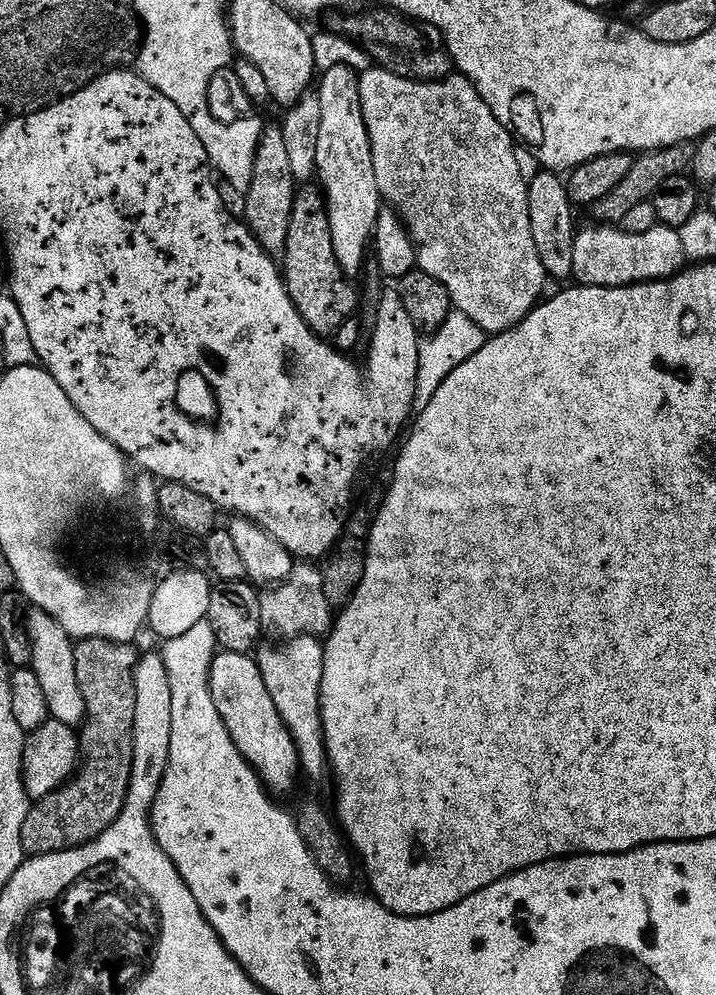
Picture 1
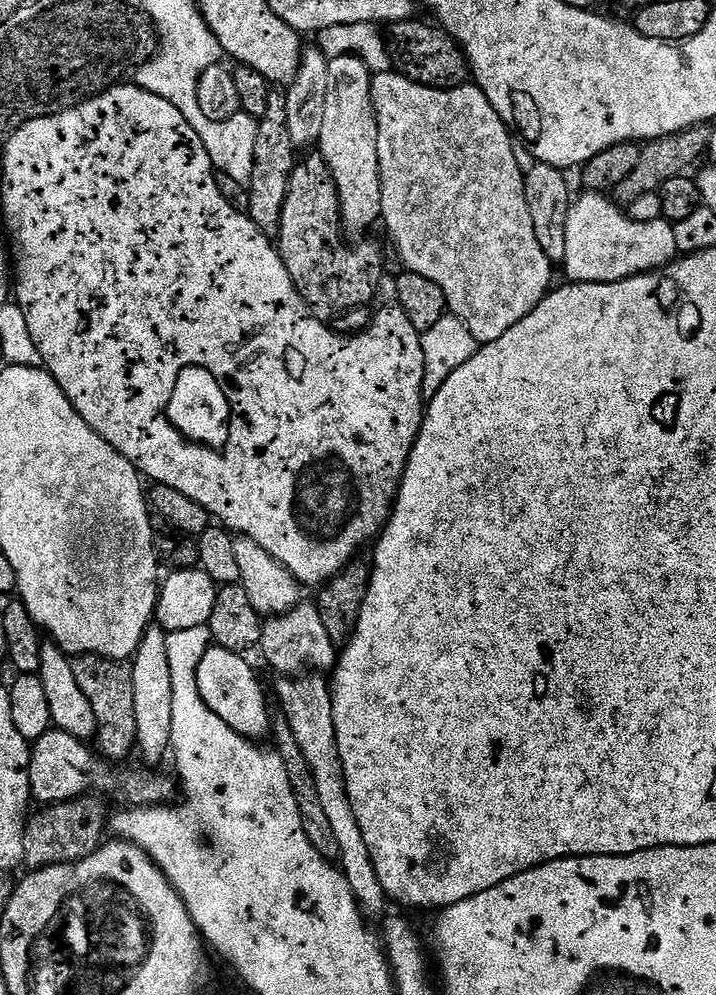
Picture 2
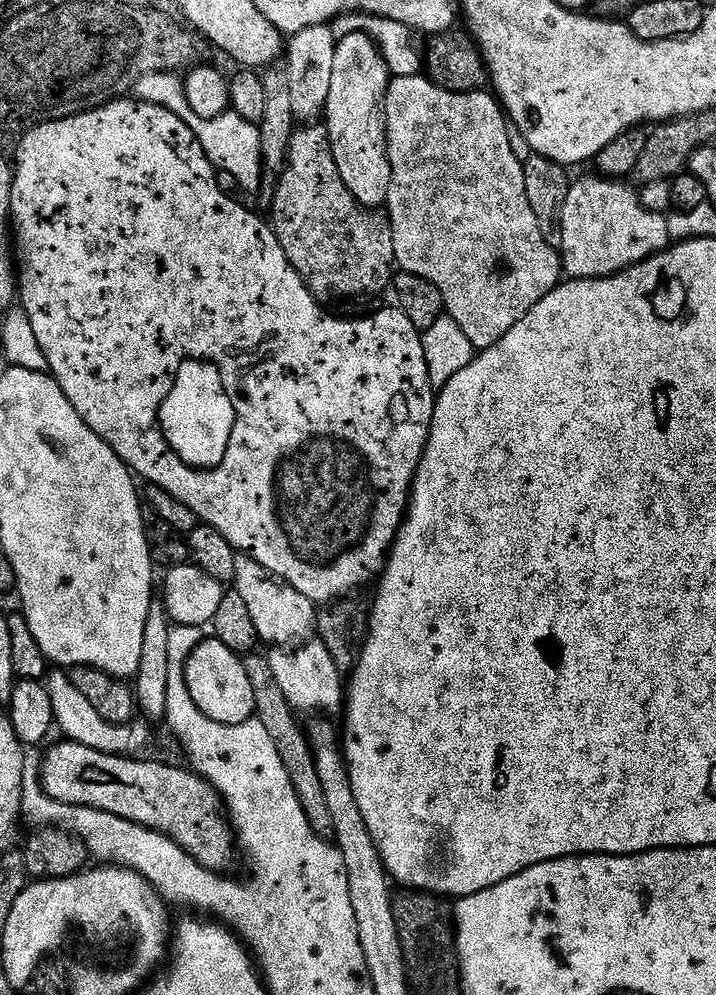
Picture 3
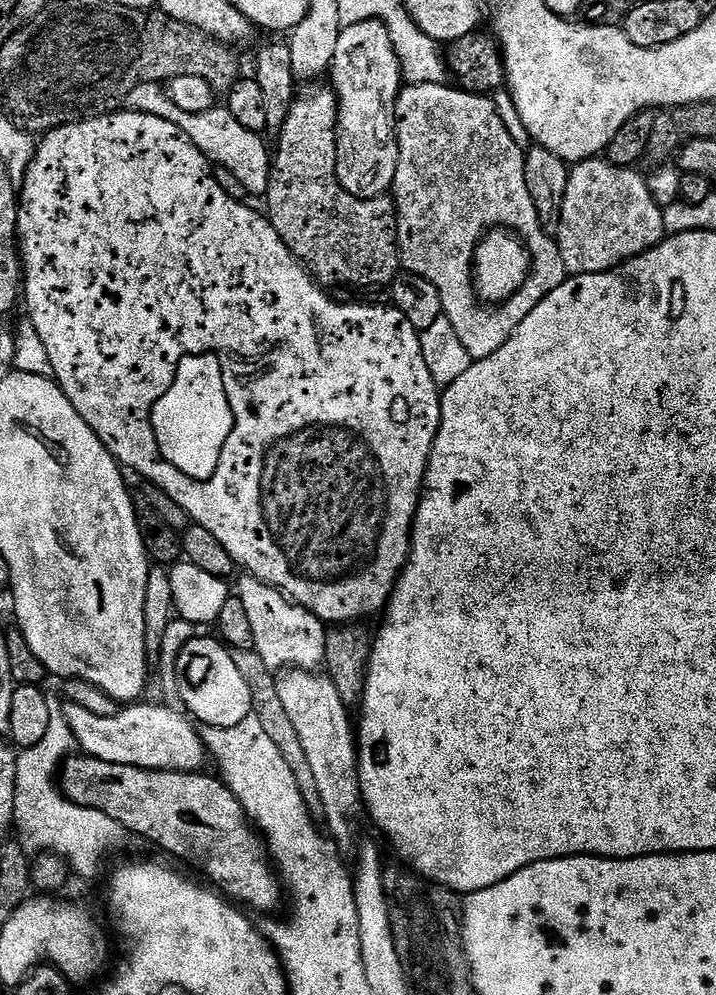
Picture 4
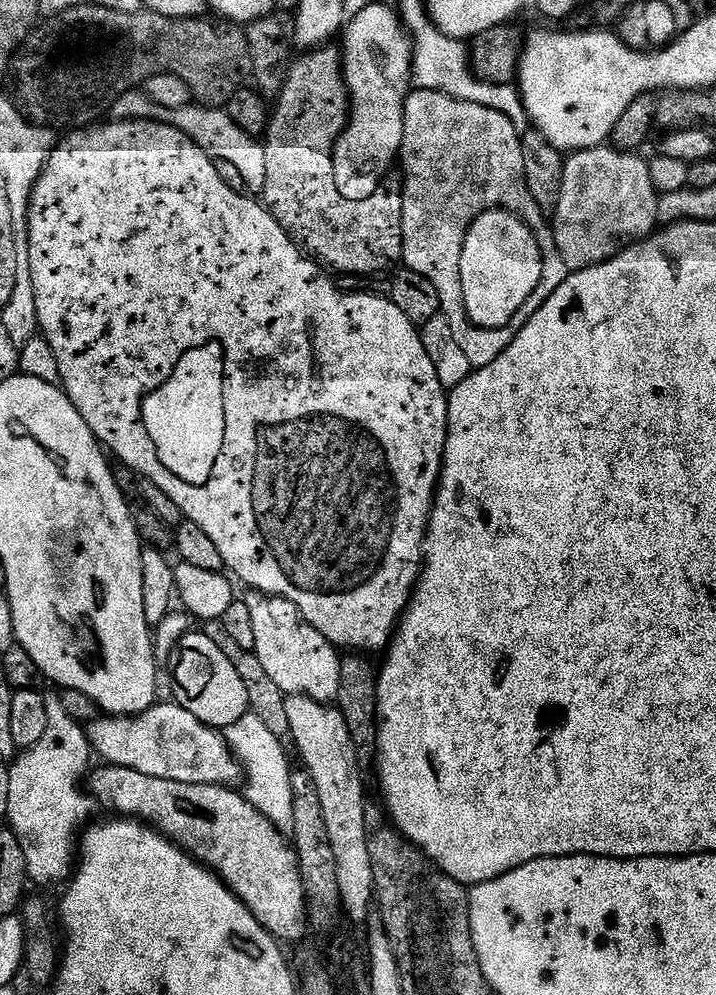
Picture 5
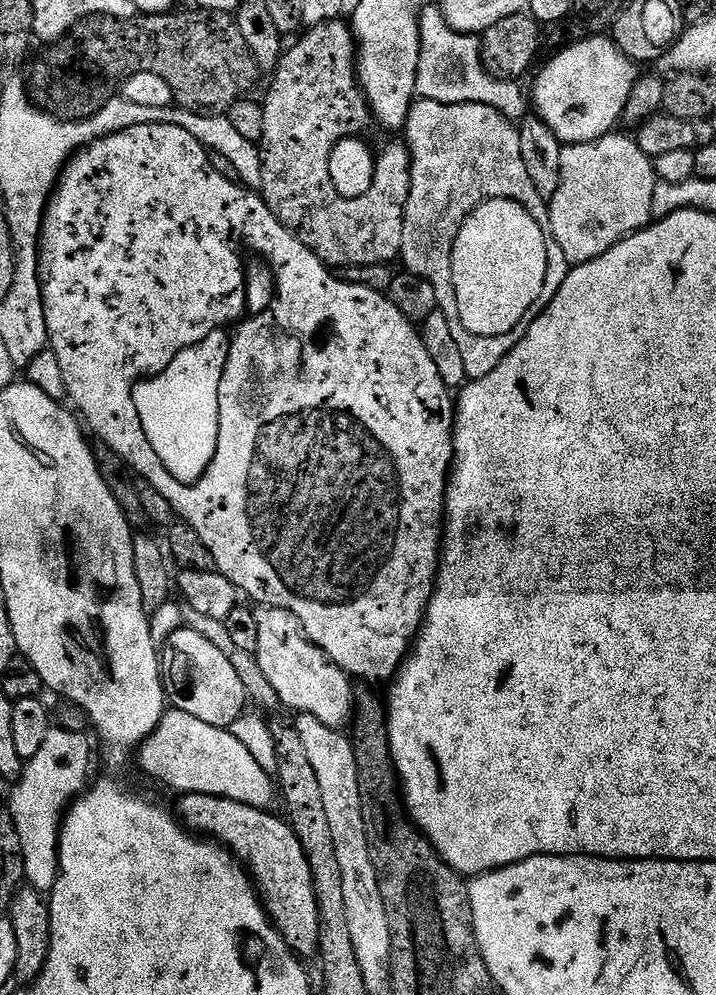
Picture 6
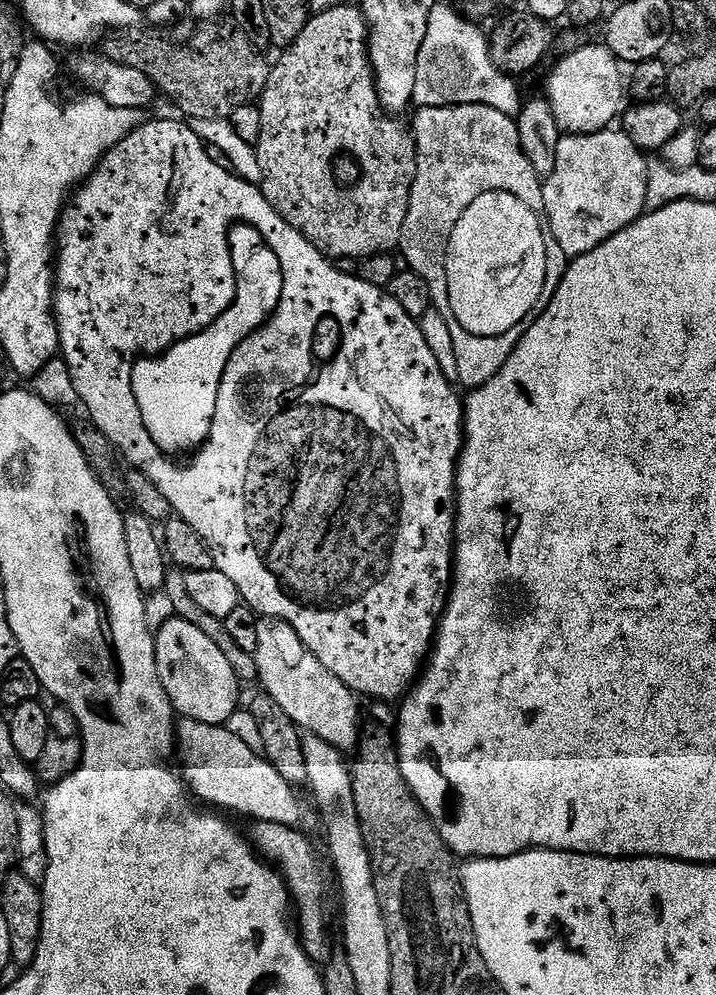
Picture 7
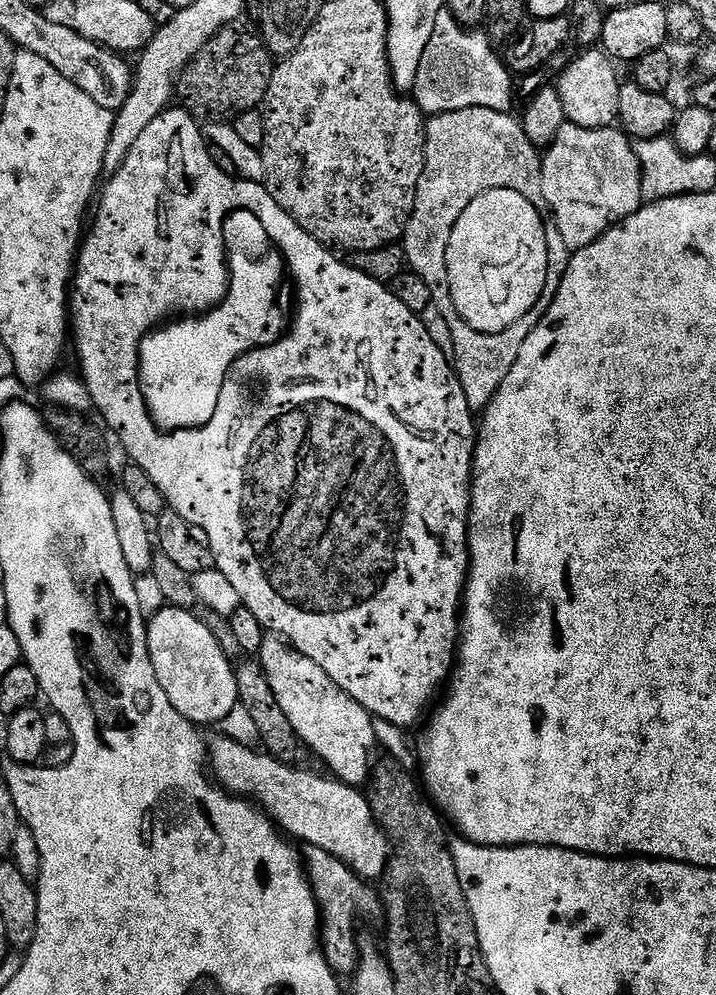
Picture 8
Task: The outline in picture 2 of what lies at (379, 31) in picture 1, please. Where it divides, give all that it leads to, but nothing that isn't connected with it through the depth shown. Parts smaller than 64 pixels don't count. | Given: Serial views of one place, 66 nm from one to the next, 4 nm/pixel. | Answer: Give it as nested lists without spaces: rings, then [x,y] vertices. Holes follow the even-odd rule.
[[[420,18],[391,25],[390,47],[403,75],[431,88],[457,88],[469,83],[470,67],[464,50],[450,33],[435,23],[423,24]]]

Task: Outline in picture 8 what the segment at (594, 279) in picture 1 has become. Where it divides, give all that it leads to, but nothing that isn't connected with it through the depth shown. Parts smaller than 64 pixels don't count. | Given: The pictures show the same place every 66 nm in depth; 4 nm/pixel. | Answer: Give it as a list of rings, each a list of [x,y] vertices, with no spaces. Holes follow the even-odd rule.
[[[565,122],[547,145],[540,169],[544,202],[556,223],[555,235],[566,242],[569,253],[580,252],[593,244],[601,234],[634,215],[644,200],[633,141],[616,126],[583,128]]]

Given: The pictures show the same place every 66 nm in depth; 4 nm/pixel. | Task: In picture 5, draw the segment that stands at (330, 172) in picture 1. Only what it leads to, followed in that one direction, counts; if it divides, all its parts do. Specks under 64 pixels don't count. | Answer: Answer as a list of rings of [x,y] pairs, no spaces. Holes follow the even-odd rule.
[[[369,2],[361,12],[355,13],[347,21],[346,27],[342,32],[342,39],[344,38],[344,44],[342,43],[342,59],[344,61],[344,81],[348,87],[348,99],[351,104],[350,115],[348,118],[348,124],[344,127],[344,133],[336,139],[336,145],[332,151],[332,161],[334,162],[334,186],[340,188],[340,192],[348,200],[365,200],[370,198],[370,194],[374,194],[374,190],[378,190],[380,183],[389,175],[388,172],[397,163],[400,147],[402,146],[402,138],[404,137],[404,103],[408,100],[408,93],[413,87],[412,80],[412,38],[411,35],[404,27],[404,23],[400,18],[400,13],[395,7],[392,8],[388,4],[376,4],[376,2]]]

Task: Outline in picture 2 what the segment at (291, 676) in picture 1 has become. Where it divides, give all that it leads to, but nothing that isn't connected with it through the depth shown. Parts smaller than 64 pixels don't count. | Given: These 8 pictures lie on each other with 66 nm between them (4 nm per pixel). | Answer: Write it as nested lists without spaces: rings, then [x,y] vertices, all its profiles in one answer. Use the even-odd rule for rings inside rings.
[[[305,674],[297,675],[295,678],[280,678],[276,684],[276,696],[280,699],[280,709],[279,711],[288,719],[288,725],[290,726],[290,730],[294,730],[294,742],[298,742],[298,750],[302,750],[302,754],[306,757],[306,762],[310,765],[310,774],[314,774],[314,786],[318,789],[318,798],[322,801],[322,806],[324,807],[326,813],[326,819],[330,821],[330,827],[334,830],[334,835],[336,835],[336,839],[338,841],[338,850],[340,851],[340,858],[338,861],[338,867],[341,872],[343,872],[344,877],[346,878],[346,882],[350,882],[350,890],[354,894],[354,898],[360,903],[361,909],[369,917],[376,916],[380,911],[383,910],[384,904],[386,905],[386,897],[384,891],[382,890],[382,886],[378,882],[378,874],[374,870],[374,862],[370,858],[370,850],[366,850],[366,842],[362,839],[362,832],[358,830],[358,820],[354,818],[354,812],[352,807],[350,806],[350,798],[346,794],[346,778],[344,777],[344,771],[342,770],[342,758],[338,754],[338,738],[336,737],[336,731],[334,730],[334,710],[332,709],[332,694],[330,691],[330,684],[327,679],[324,680],[323,675],[320,674],[312,674],[316,676],[304,676]]]

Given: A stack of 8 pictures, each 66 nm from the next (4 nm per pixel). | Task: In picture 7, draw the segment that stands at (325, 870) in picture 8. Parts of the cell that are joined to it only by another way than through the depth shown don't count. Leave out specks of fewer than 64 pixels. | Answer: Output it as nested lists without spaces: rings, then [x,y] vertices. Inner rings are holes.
[[[257,820],[251,826],[250,840],[257,853],[275,865],[284,877],[284,883],[288,885],[290,900],[294,905],[294,920],[298,925],[304,952],[313,961],[320,962],[328,948],[328,876],[324,873],[319,850],[303,836],[300,828],[266,820]]]

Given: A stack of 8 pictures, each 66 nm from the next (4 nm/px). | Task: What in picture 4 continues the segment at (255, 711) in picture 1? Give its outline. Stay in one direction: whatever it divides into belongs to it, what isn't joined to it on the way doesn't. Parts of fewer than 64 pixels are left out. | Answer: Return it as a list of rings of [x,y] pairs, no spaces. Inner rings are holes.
[[[216,638],[191,640],[182,650],[182,654],[178,654],[175,695],[180,696],[187,715],[193,721],[209,728],[238,726],[238,722],[252,716],[250,690],[246,681],[242,679],[238,666],[234,666],[231,651]]]

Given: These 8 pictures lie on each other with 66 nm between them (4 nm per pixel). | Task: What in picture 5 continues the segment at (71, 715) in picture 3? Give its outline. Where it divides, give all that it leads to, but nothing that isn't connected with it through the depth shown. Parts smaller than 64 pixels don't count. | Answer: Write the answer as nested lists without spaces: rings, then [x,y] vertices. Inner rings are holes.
[[[157,702],[138,716],[93,720],[86,728],[93,753],[99,759],[101,756],[105,765],[133,768],[138,774],[150,774],[150,778],[191,784],[239,785],[242,780],[240,761],[223,735],[198,722],[198,718],[181,704],[167,703]]]

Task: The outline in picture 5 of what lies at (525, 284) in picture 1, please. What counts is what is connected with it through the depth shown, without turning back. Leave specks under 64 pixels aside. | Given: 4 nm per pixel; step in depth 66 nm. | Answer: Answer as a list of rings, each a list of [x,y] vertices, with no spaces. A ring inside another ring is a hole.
[[[416,88],[409,91],[408,100],[404,103],[404,137],[398,157],[399,167],[404,167],[402,183],[404,197],[402,198],[402,242],[404,243],[403,267],[414,274],[422,274],[434,285],[438,292],[441,315],[450,322],[450,330],[458,341],[458,346],[466,354],[467,360],[473,369],[490,366],[506,346],[516,337],[516,333],[530,322],[539,308],[566,282],[570,274],[562,254],[558,250],[555,238],[540,240],[542,250],[542,274],[540,284],[530,298],[514,314],[512,321],[505,328],[480,328],[472,323],[464,309],[464,295],[460,285],[460,263],[462,262],[462,246],[470,226],[483,212],[503,210],[513,212],[515,216],[525,220],[534,230],[540,230],[546,220],[546,214],[534,202],[534,194],[530,194],[530,186],[526,186],[526,174],[522,162],[522,146],[520,141],[522,133],[514,130],[510,118],[506,114],[498,114],[498,110],[490,110],[486,106],[475,105],[474,102],[460,101],[458,98],[447,96],[444,93],[430,89]]]

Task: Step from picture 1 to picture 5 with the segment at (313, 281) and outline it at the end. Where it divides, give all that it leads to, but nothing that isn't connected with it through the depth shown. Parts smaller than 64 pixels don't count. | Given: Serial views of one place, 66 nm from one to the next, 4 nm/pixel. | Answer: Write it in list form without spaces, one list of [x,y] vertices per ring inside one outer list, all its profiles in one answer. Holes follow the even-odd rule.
[[[321,46],[303,53],[304,57],[293,59],[289,69],[286,82],[282,86],[279,96],[275,97],[274,107],[270,112],[268,121],[268,130],[262,137],[264,145],[264,153],[266,154],[266,186],[262,193],[262,203],[273,218],[278,222],[278,226],[282,226],[282,230],[286,230],[286,234],[300,247],[301,252],[305,256],[316,261],[321,268],[332,274],[340,276],[359,276],[361,278],[376,278],[380,272],[391,273],[403,261],[404,243],[402,242],[402,198],[404,197],[404,185],[399,179],[385,178],[378,186],[378,190],[374,190],[374,194],[370,194],[370,198],[365,200],[348,200],[340,192],[338,186],[334,186],[334,162],[332,161],[332,151],[336,145],[336,139],[344,133],[344,127],[348,124],[350,115],[350,101],[348,99],[348,87],[344,81],[344,61],[342,52],[339,47]]]

